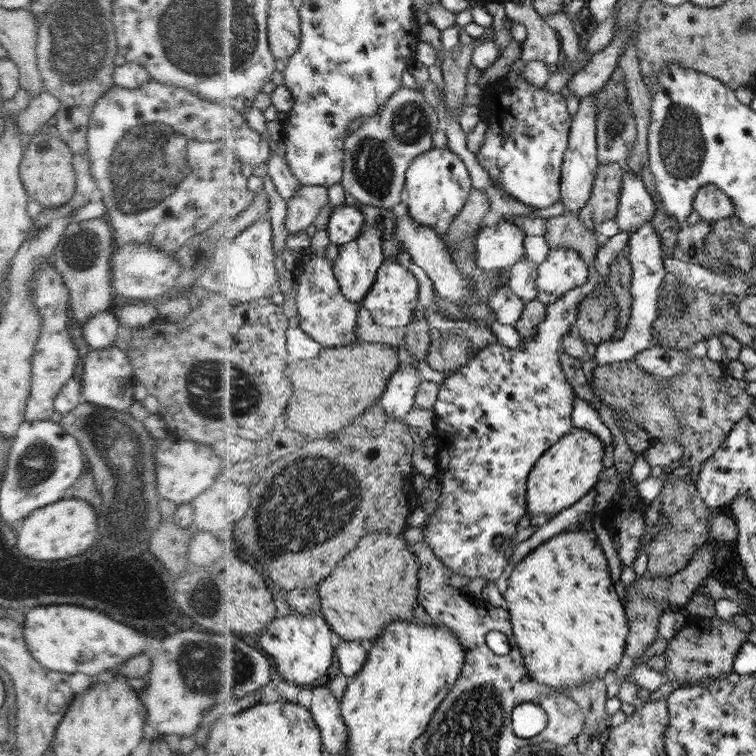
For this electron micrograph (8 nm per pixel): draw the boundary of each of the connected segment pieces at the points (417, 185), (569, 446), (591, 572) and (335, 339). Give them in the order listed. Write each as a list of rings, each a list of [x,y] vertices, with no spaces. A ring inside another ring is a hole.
[[[435,147],[430,152],[420,155],[410,167],[407,175],[407,207],[414,219],[423,226],[436,227],[442,221],[450,220],[460,214],[470,198],[470,170],[462,156],[450,148]]]
[[[574,426],[569,433],[566,433],[566,436],[550,446],[530,470],[525,491],[526,514],[530,518],[534,514],[542,517],[547,514],[554,516],[586,496],[590,490],[595,488],[599,476],[605,469],[602,465],[604,449],[604,443],[600,441],[596,433]]]
[[[569,530],[538,546],[515,564],[503,597],[508,605],[513,634],[524,658],[524,666],[536,682],[565,693],[574,686],[604,680],[606,674],[620,664],[624,646],[627,646],[626,636],[629,636],[626,614],[614,592],[602,546],[593,532]]]
[[[314,256],[303,263],[298,299],[298,318],[302,329],[328,347],[361,342],[358,338],[358,319],[362,306],[345,296],[335,271],[335,262],[325,256]]]

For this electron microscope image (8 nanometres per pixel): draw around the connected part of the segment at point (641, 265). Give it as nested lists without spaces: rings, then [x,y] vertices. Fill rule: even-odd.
[[[647,223],[642,226],[636,234],[629,236],[628,250],[630,251],[629,261],[632,266],[632,309],[630,319],[625,328],[625,333],[617,342],[600,343],[595,351],[596,365],[598,367],[612,363],[630,362],[638,352],[652,346],[652,322],[658,317],[658,306],[660,288],[668,275],[665,270],[665,262],[662,250],[662,238],[655,228]]]

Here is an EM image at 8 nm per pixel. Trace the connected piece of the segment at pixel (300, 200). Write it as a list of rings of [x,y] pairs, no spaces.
[[[304,185],[304,188],[300,188],[300,192],[288,202],[285,225],[290,234],[306,231],[314,224],[320,210],[331,204],[329,187]]]

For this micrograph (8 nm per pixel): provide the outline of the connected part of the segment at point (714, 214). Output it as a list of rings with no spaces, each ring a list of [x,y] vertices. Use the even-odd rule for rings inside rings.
[[[703,187],[694,196],[694,209],[698,211],[702,221],[718,221],[734,215],[734,205],[730,197],[725,195],[718,187]]]

